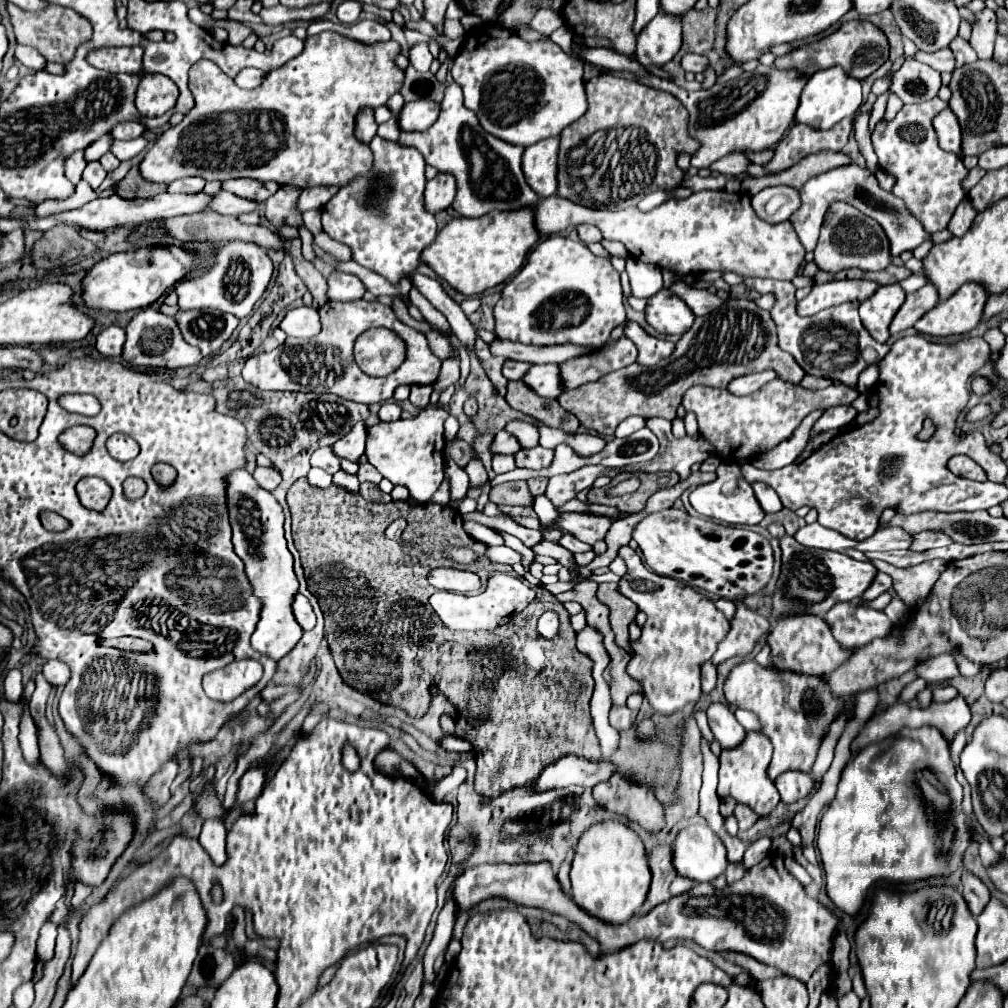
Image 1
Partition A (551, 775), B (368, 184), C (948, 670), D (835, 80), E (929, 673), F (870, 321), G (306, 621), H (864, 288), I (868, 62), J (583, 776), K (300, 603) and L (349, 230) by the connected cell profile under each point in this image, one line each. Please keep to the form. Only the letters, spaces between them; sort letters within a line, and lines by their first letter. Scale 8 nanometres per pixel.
A J
B L
C E
D
F
G K
H
I

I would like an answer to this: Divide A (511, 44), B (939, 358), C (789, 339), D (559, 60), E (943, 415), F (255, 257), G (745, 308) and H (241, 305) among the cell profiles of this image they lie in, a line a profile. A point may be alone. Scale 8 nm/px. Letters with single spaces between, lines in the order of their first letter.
A D
B E
C
F H
G

